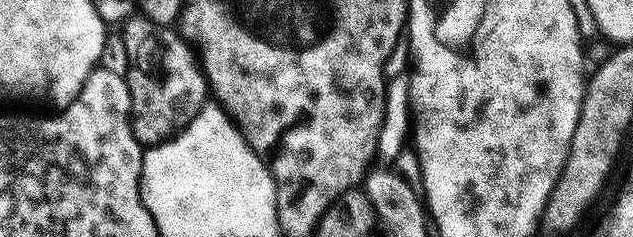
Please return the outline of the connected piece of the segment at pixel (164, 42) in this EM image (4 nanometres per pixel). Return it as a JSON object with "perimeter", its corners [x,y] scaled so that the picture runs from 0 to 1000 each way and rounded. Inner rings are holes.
{"perimeter":[[[227,68],[197,80],[190,131],[201,186],[210,570],[229,624],[259,599],[275,557],[297,532],[327,430],[327,333],[319,266],[306,198],[303,211],[276,131]]]}

